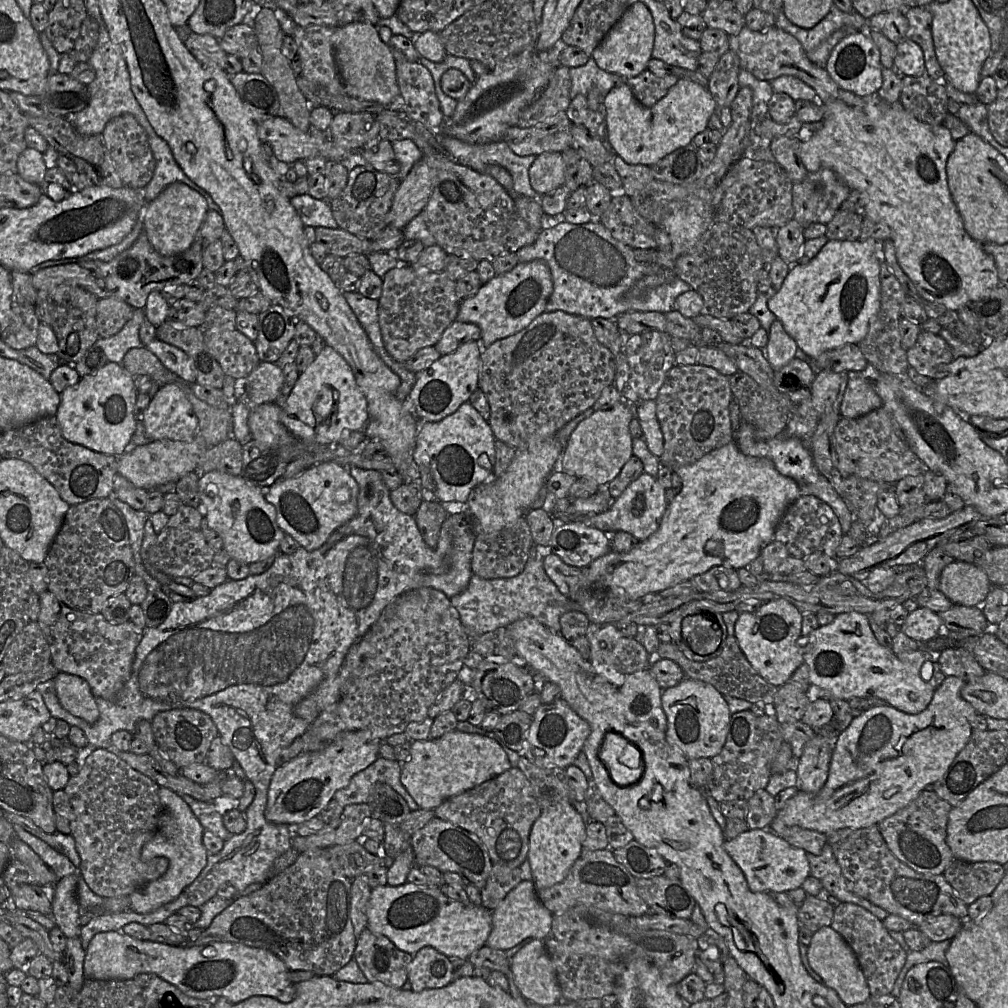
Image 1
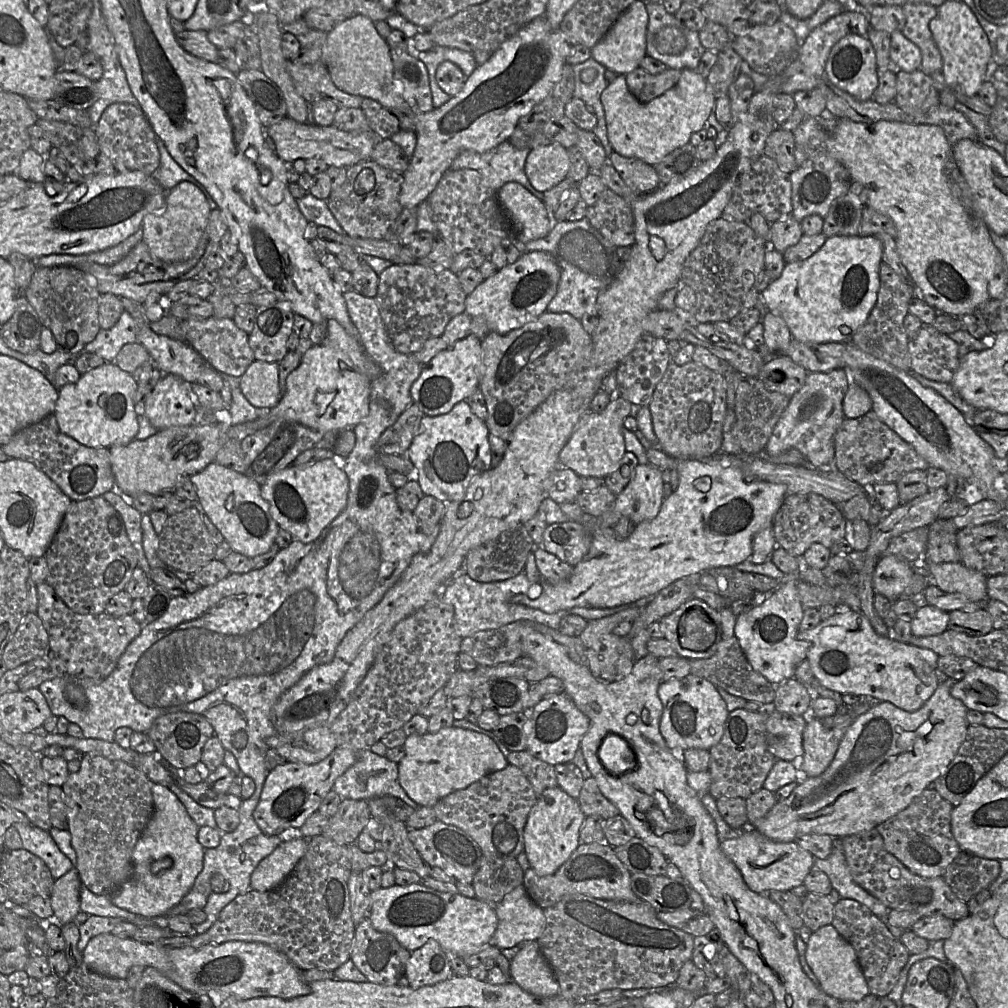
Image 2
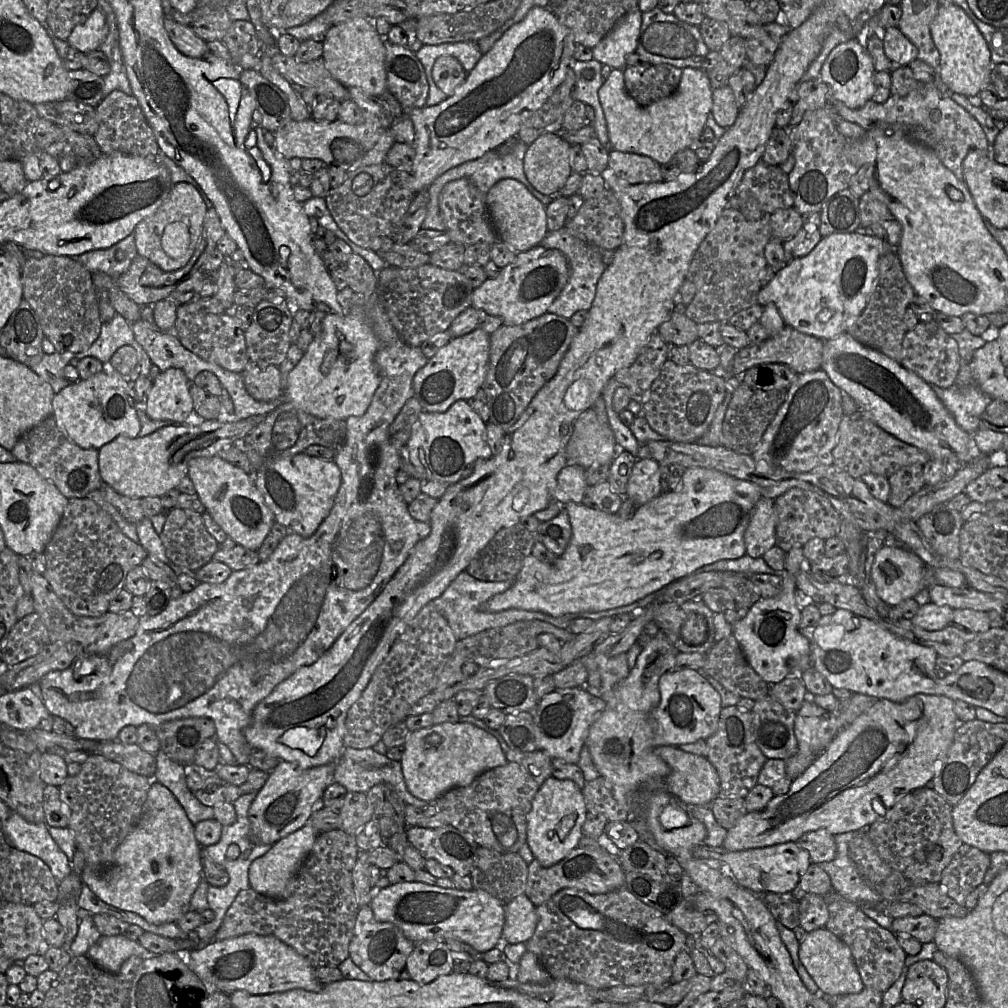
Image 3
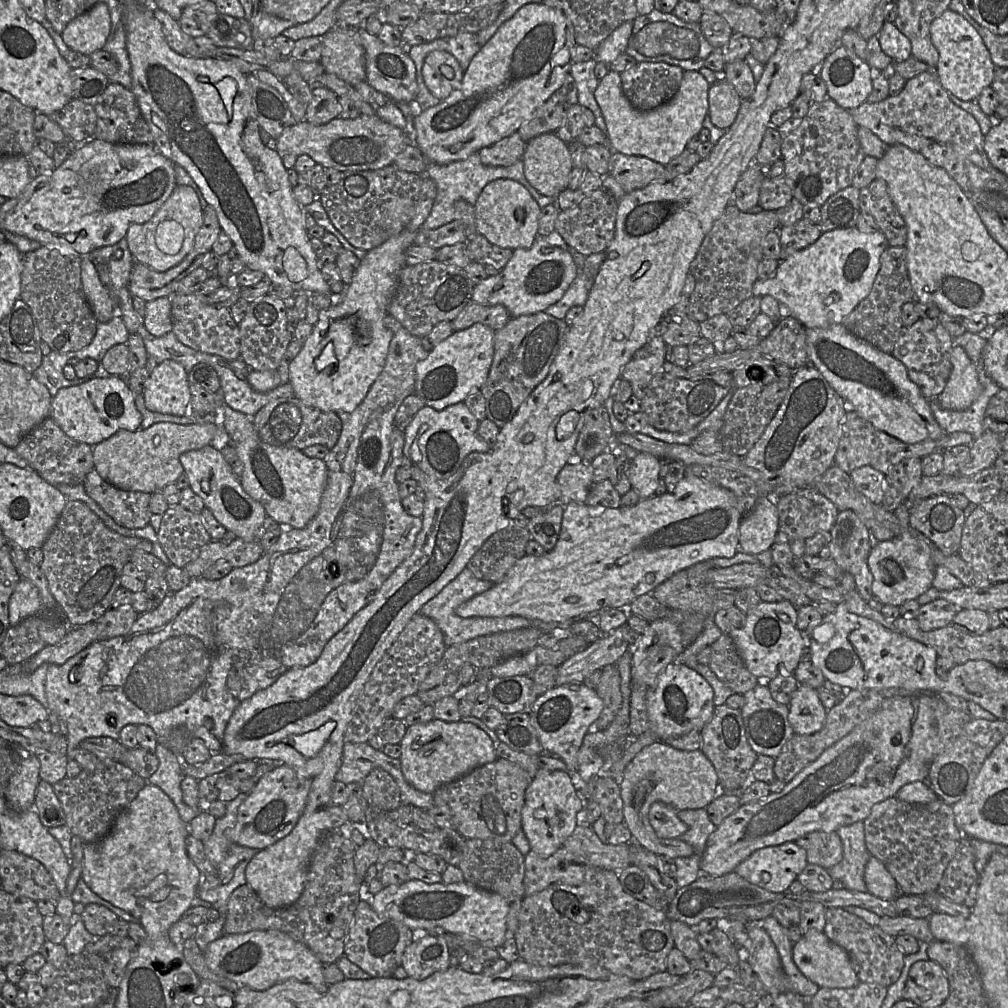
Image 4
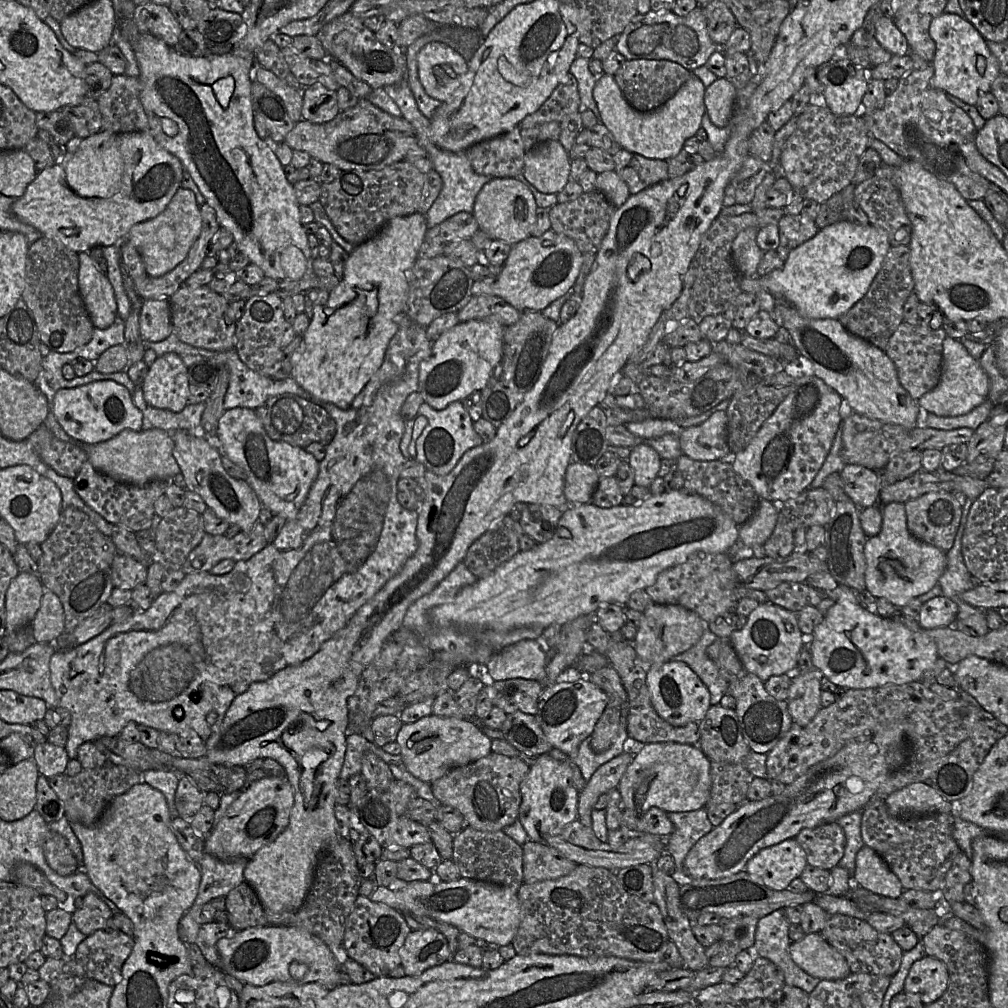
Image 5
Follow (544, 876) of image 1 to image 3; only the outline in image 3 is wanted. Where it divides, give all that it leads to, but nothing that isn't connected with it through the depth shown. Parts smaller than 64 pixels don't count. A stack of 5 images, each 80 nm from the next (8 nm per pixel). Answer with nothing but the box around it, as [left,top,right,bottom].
[527,776,587,867]

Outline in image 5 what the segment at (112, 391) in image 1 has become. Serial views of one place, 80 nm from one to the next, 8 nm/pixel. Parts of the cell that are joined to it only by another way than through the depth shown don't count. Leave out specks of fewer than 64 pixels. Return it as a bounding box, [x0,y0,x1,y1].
[50,380,142,445]

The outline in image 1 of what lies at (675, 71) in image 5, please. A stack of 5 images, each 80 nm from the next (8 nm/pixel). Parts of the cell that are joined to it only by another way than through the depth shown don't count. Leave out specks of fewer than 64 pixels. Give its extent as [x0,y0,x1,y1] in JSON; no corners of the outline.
[627,70,679,107]

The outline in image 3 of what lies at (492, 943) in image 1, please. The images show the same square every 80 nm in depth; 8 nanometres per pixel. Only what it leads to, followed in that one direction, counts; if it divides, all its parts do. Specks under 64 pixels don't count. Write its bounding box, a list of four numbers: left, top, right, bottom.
[502,893,538,944]

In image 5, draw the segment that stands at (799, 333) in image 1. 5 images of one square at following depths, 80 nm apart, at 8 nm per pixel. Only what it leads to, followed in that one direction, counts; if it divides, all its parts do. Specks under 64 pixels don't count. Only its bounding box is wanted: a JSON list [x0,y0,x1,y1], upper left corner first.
[739,220,890,320]

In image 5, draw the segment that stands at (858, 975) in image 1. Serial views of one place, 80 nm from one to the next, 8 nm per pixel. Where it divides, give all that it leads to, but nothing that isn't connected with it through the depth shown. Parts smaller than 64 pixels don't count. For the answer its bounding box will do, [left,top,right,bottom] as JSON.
[790,933,852,980]

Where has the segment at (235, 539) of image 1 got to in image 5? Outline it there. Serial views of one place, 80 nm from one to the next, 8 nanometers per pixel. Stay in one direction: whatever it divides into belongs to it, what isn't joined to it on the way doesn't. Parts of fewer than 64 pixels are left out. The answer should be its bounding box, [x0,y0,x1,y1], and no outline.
[165,429,262,531]

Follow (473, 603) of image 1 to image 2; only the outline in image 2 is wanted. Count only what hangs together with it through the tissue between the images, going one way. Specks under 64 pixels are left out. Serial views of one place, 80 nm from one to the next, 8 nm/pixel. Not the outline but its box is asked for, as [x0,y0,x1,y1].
[441,570,573,638]

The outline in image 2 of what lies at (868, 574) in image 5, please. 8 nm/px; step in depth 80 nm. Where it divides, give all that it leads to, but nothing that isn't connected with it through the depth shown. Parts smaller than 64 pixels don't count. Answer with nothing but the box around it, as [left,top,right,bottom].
[873,555,913,602]

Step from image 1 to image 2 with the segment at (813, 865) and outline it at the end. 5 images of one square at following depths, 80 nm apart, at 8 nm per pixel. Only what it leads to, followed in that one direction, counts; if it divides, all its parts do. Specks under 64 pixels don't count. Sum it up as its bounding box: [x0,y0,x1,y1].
[813,838,890,917]

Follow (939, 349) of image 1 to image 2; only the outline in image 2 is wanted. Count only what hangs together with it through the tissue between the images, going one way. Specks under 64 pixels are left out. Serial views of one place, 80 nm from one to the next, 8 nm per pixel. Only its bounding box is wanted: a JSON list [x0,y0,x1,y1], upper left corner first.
[908,325,960,383]

